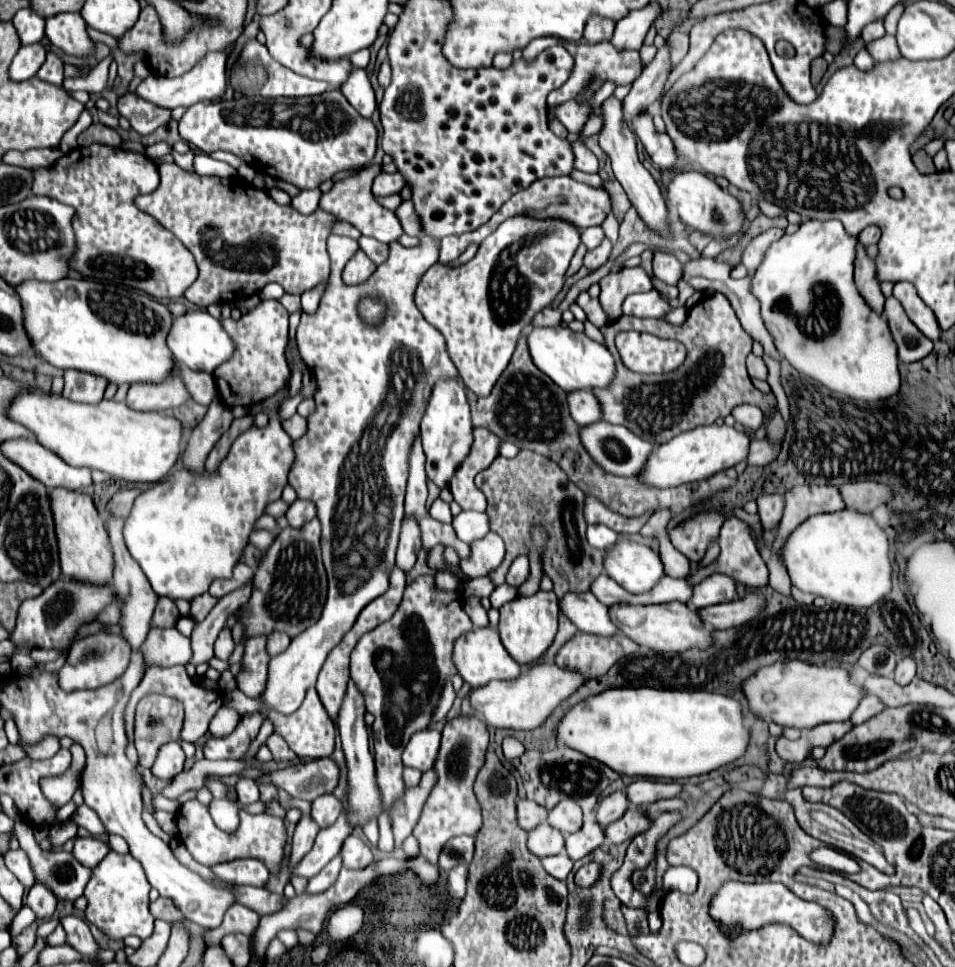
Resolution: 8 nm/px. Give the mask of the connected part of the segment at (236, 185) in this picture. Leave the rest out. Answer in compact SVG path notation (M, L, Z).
M162 163L158 167L160 184L148 195L138 195L134 205L160 221L170 233L174 233L184 247L194 255L198 265L196 281L186 289L184 297L198 305L208 307L210 303L236 301L258 293L268 283L280 283L286 293L304 293L324 283L330 275L330 259L326 253L326 239L338 221L332 213L316 209L310 215L302 215L292 205L278 205L266 189L258 189L240 177L200 177L184 171L176 163Z

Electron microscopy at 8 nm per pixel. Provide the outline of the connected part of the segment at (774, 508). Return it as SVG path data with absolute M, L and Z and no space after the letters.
M760 495L758 497L758 515L762 519L762 527L766 531L776 529L776 525L782 519L784 511L784 497L782 495Z

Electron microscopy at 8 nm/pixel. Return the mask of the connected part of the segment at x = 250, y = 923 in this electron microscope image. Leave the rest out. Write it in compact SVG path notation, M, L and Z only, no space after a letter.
M234 903L232 907L228 907L228 911L224 913L224 921L222 925L212 933L212 939L218 941L218 935L224 937L228 933L244 933L244 935L252 935L252 931L258 927L258 919L260 915L240 903Z

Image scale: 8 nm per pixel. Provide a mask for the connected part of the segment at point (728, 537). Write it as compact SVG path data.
M726 519L720 529L720 557L712 565L708 565L704 569L696 569L690 577L690 583L698 583L698 579L704 579L704 575L710 575L716 571L716 573L724 573L728 577L734 577L738 583L744 583L750 589L764 587L768 583L768 569L766 569L766 563L760 557L756 543L752 541L752 535L748 531L750 529L742 519Z

